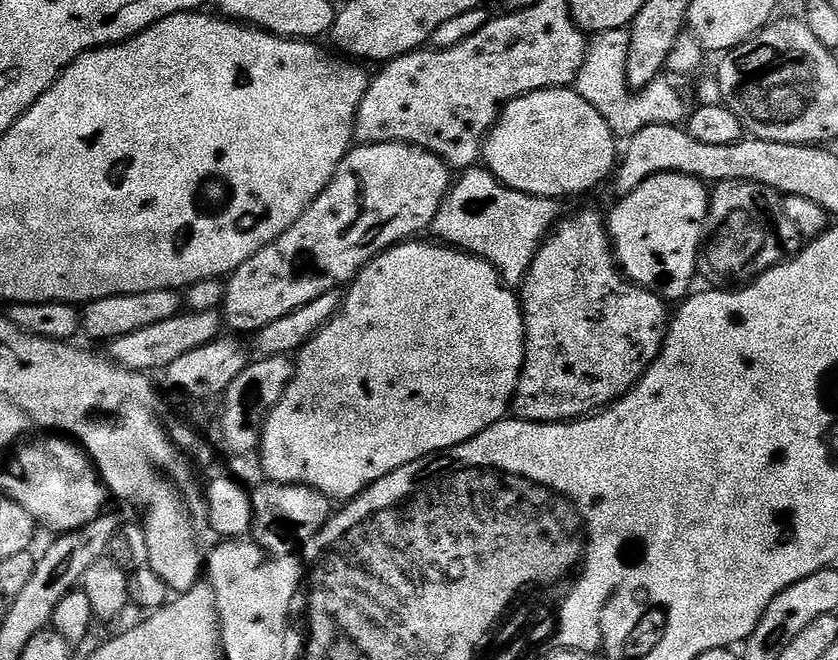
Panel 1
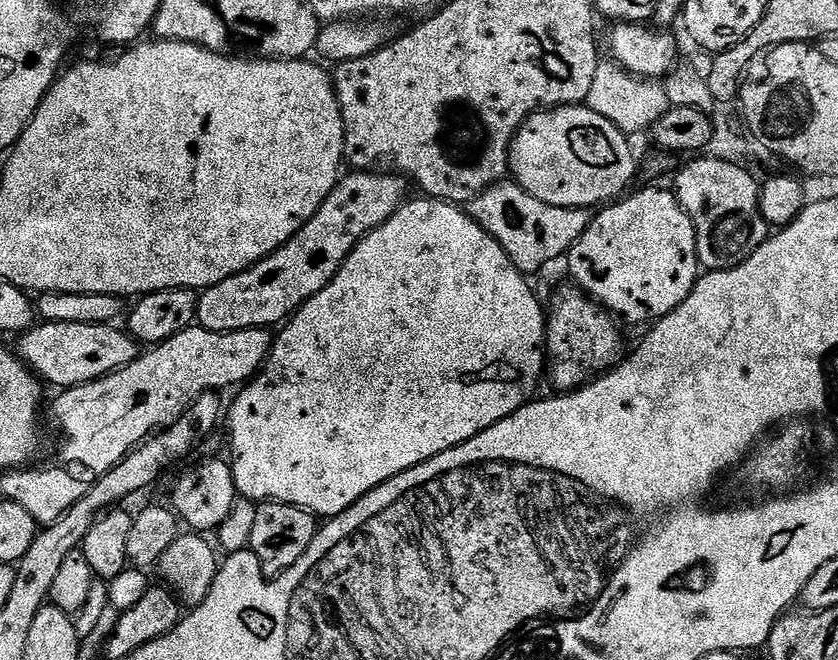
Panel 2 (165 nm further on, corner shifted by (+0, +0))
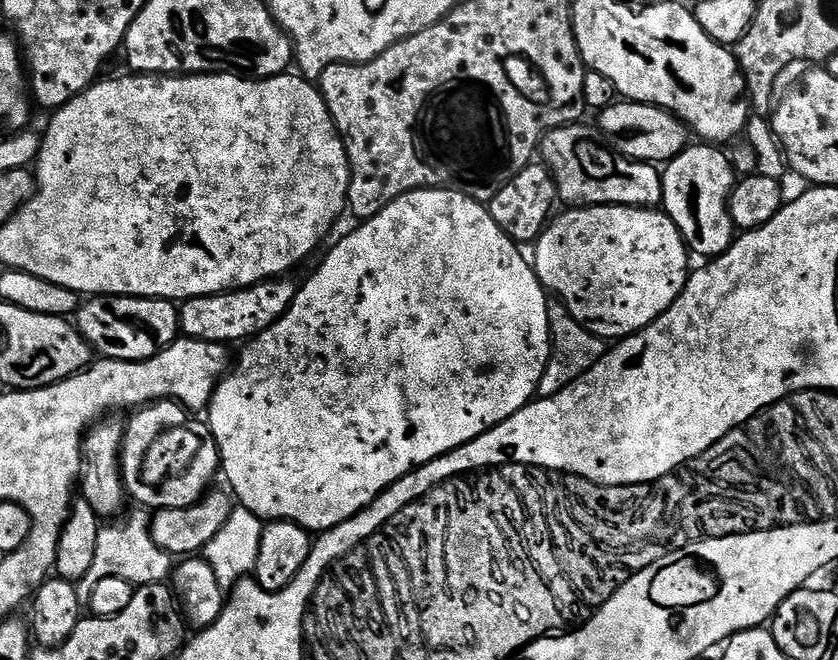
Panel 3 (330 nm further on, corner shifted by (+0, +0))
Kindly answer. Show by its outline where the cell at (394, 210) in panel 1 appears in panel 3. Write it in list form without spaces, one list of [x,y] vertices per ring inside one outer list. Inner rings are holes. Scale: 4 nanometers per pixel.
[[[288,278],[264,280],[249,288],[237,288],[234,292],[185,300],[179,305],[180,331],[189,340],[205,340],[225,346],[232,346],[235,340],[247,342],[288,312],[297,289],[297,285],[290,281]]]

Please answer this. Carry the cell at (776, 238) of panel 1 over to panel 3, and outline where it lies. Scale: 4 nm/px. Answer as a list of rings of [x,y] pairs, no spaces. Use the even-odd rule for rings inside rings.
[[[696,142],[669,160],[662,172],[664,182],[663,211],[678,226],[684,243],[693,253],[715,258],[729,248],[738,235],[728,213],[728,199],[738,179],[728,153],[723,147]]]

